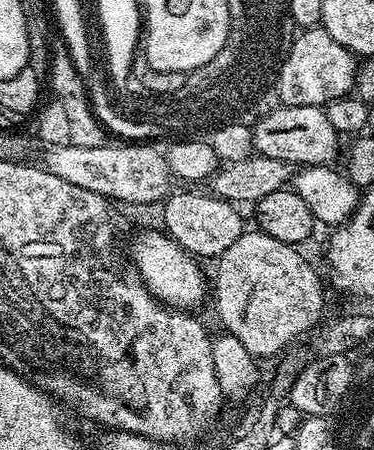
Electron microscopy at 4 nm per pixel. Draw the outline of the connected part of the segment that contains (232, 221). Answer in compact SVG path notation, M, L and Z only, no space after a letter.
M192 188L185 190L188 190L185 194L172 192L163 199L163 229L188 254L200 260L215 260L222 252L226 252L226 248L230 248L230 244L234 244L234 240L238 240L238 236L246 232L244 218L236 211L239 209L225 198L218 198L211 192L195 194Z

